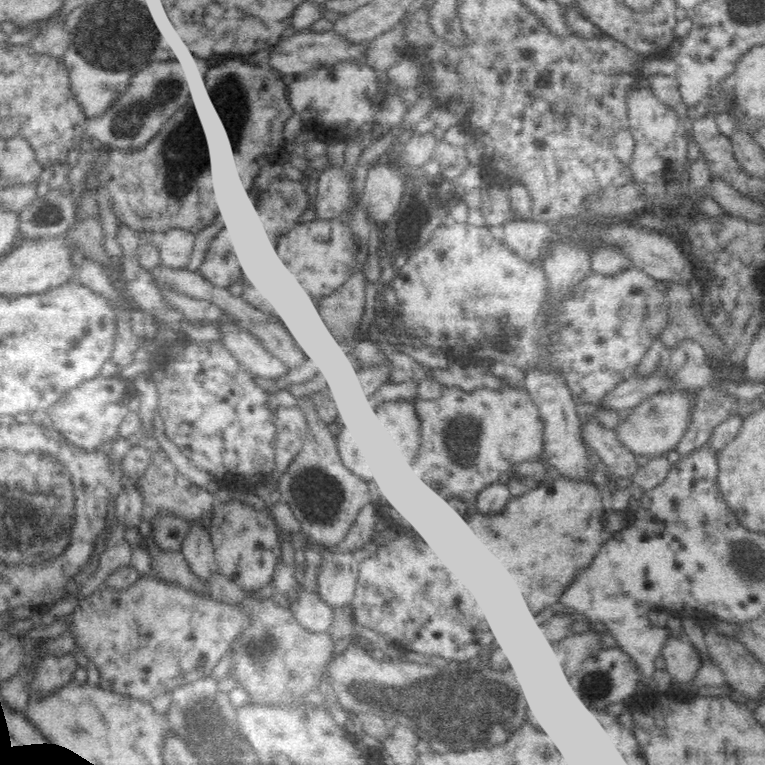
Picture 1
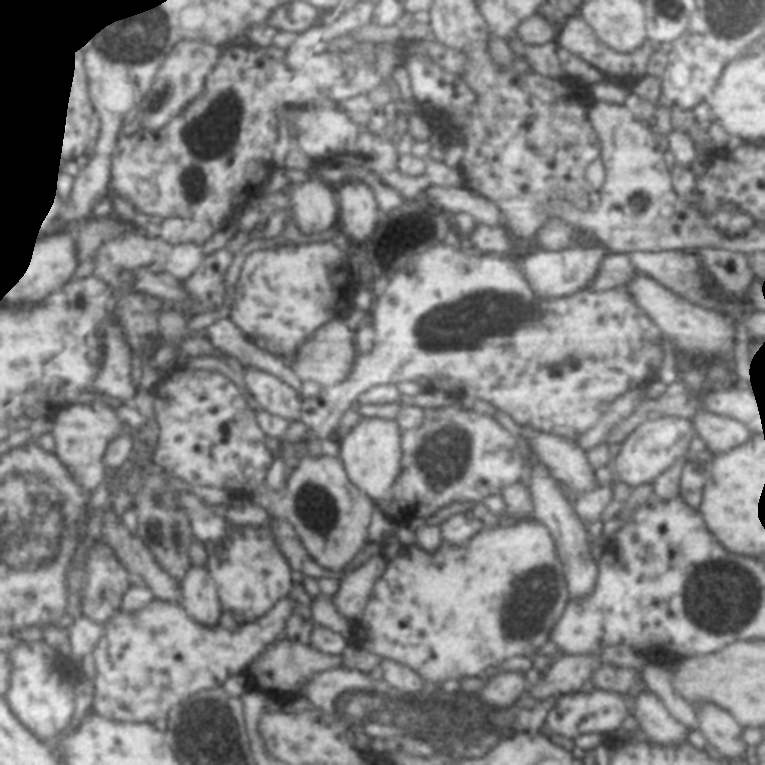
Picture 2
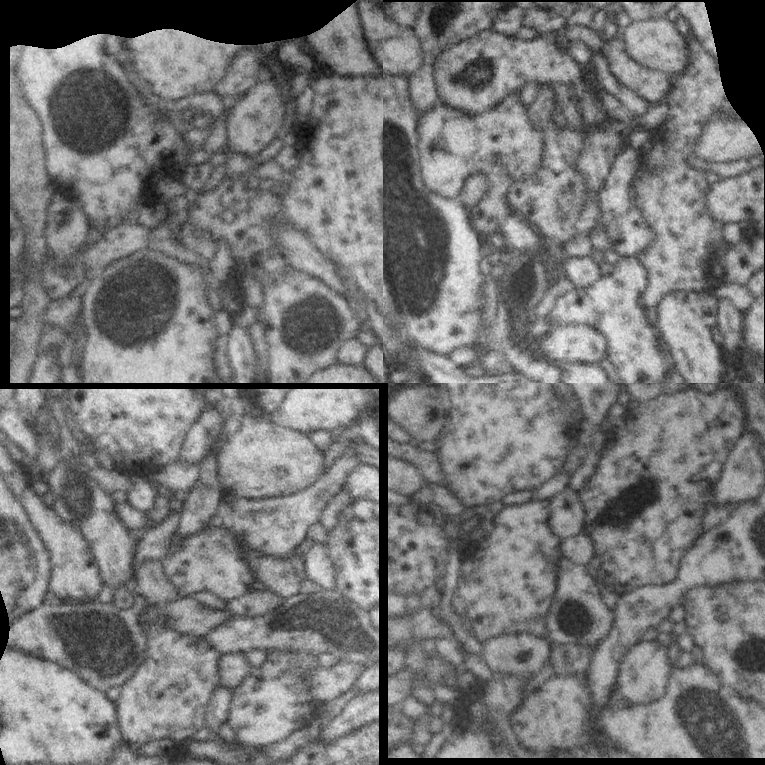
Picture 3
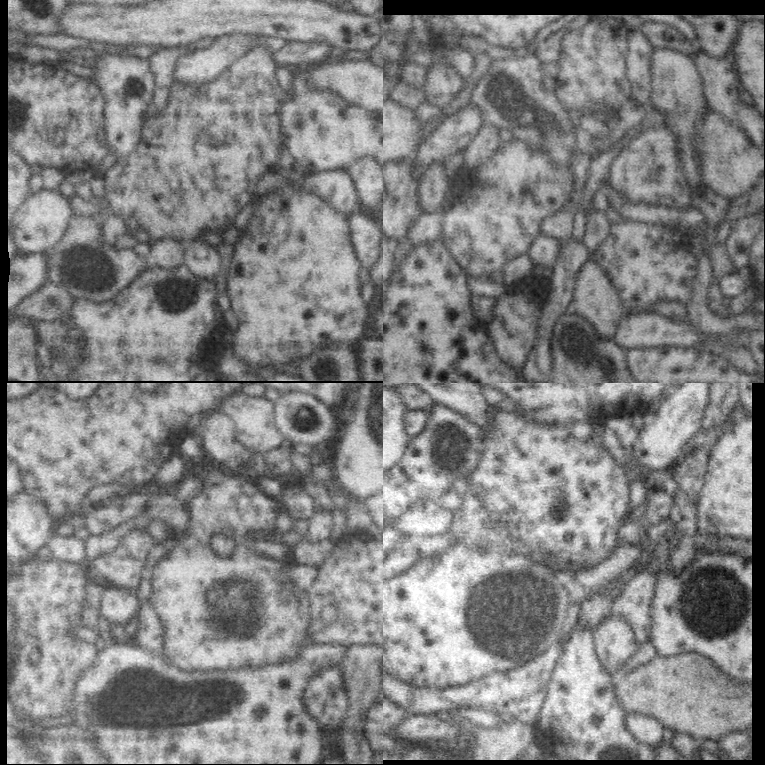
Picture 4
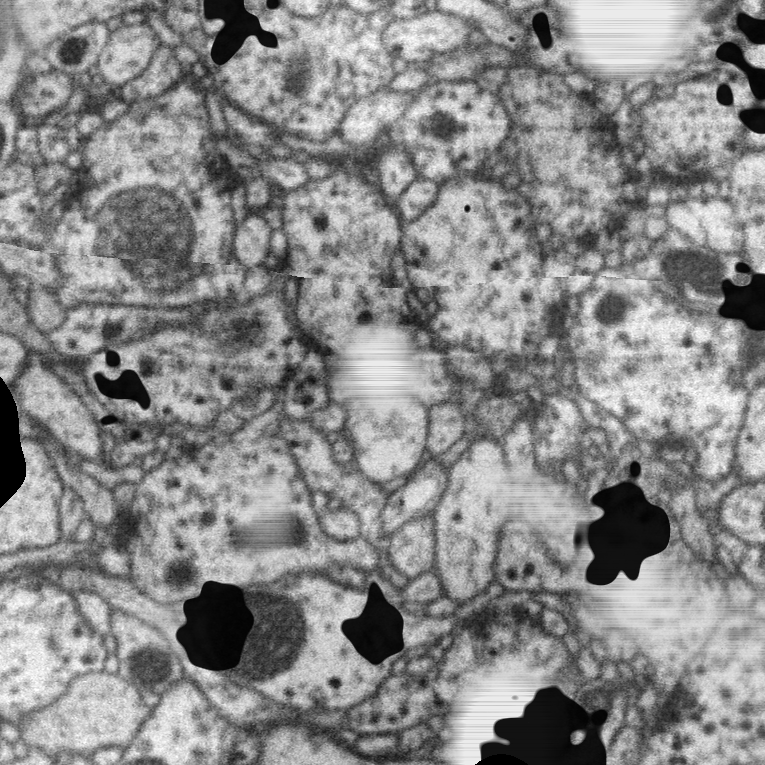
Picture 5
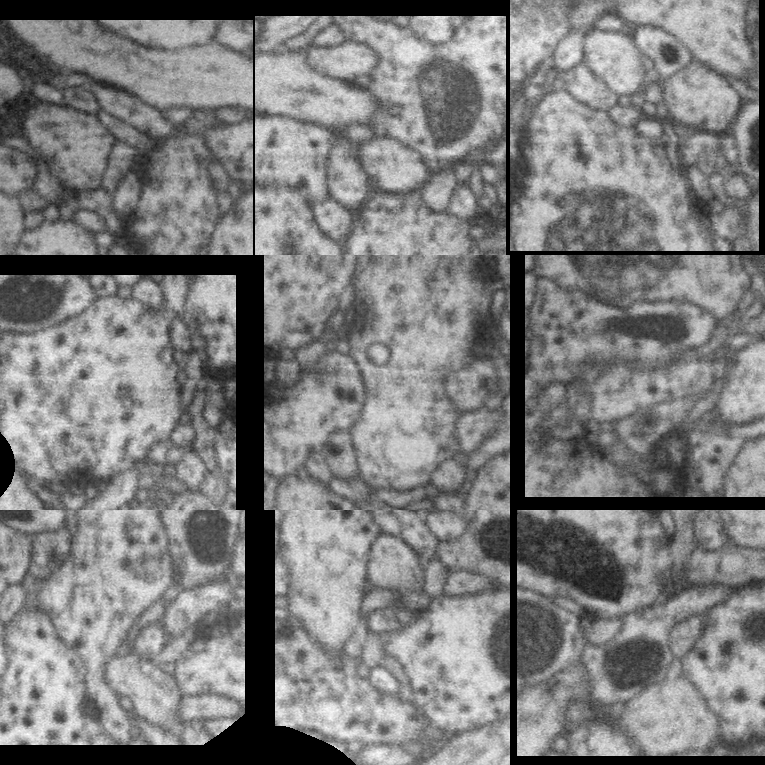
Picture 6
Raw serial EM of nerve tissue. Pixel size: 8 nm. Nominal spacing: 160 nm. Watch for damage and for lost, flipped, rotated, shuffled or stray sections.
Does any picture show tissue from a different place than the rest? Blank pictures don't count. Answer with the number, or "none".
none

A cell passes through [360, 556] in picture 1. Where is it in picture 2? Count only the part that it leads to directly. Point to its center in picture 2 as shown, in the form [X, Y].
[350, 600]

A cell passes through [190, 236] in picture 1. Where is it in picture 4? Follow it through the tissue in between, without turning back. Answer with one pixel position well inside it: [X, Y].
[203, 261]

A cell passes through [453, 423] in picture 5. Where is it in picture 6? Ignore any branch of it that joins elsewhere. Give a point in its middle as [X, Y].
[338, 454]

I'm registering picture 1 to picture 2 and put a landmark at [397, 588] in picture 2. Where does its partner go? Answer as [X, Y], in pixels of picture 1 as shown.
[392, 582]

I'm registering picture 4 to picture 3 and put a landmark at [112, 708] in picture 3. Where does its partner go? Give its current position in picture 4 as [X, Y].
[532, 361]

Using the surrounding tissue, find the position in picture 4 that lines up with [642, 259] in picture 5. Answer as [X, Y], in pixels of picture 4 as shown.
[118, 258]

